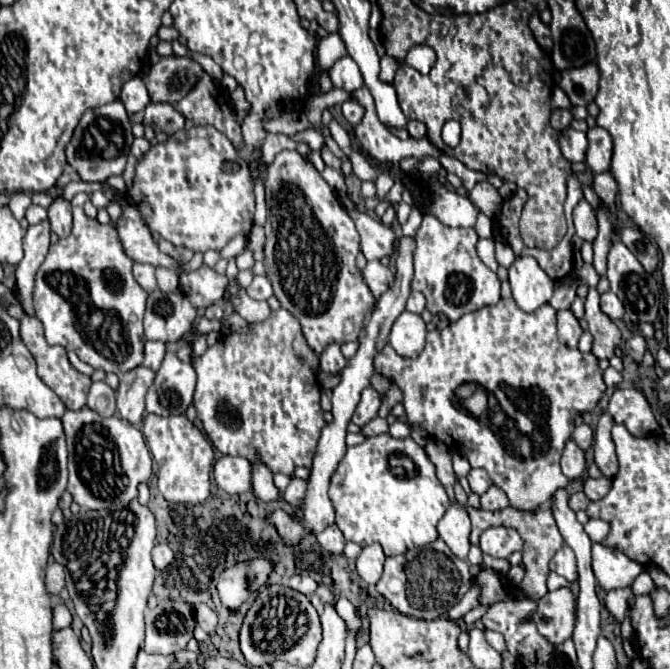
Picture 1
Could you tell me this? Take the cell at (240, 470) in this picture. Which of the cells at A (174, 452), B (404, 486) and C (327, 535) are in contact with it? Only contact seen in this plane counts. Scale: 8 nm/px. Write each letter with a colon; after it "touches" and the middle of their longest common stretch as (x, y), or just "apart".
A: touches (212, 467)
B: apart
C: apart

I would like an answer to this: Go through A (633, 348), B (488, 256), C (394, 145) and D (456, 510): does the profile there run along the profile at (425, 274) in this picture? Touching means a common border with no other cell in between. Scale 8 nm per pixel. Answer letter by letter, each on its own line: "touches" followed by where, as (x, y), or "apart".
A: apart
B: touches (482, 260)
C: apart
D: apart

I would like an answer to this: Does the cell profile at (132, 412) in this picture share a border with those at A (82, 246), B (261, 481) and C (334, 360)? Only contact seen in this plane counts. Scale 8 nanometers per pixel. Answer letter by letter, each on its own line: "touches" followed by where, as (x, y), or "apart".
A: touches (130, 369)
B: apart
C: apart

